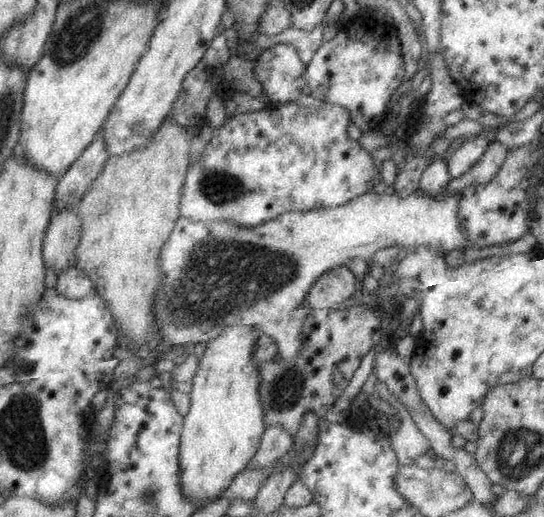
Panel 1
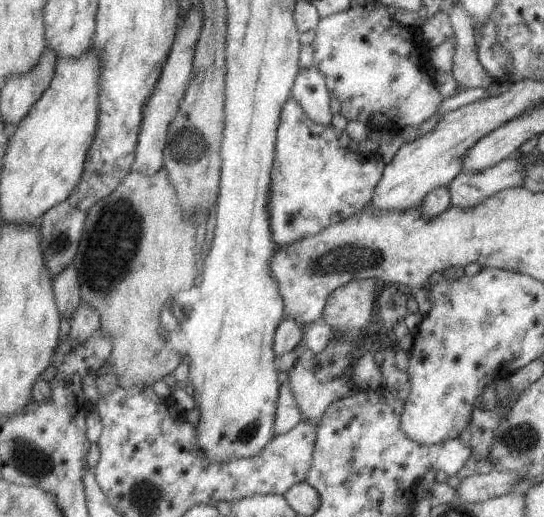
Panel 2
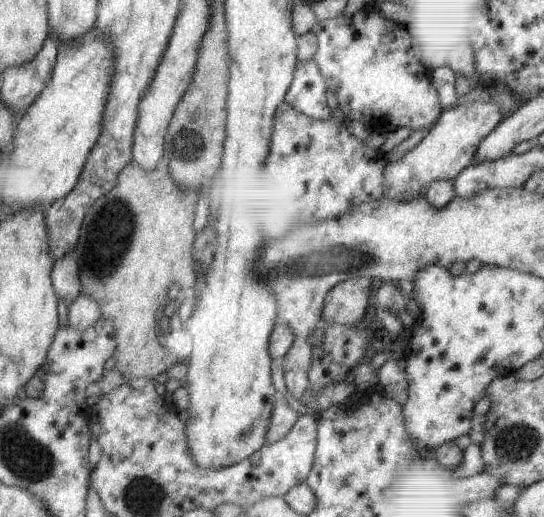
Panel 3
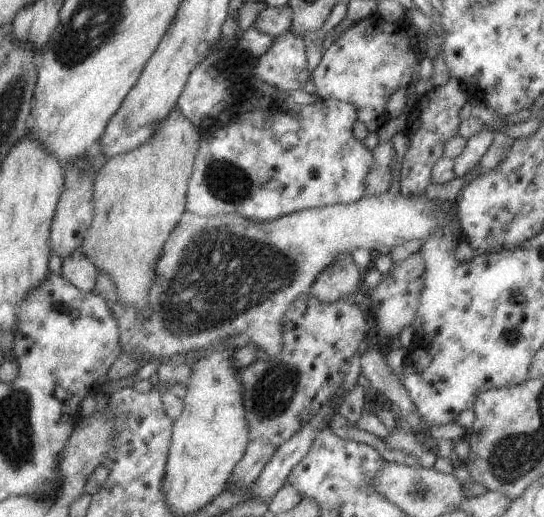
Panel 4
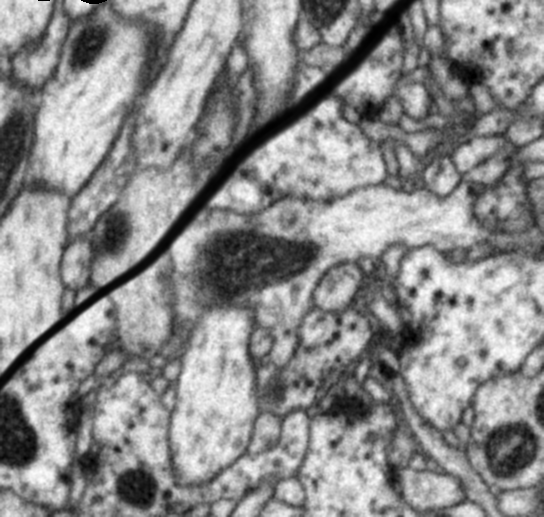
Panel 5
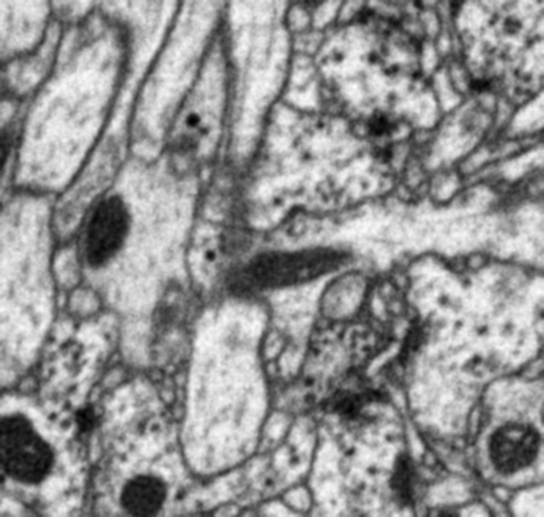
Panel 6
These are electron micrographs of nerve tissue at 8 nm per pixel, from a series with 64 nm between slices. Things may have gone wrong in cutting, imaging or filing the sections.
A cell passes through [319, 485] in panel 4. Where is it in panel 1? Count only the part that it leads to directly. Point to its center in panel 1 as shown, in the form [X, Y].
[351, 475]

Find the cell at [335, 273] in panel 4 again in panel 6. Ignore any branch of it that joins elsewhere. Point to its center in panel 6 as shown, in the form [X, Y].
[342, 301]

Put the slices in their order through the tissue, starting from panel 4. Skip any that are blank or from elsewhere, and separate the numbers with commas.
4, 1, 5, 6, 3, 2

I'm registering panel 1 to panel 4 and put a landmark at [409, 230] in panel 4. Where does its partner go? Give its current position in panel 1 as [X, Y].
[401, 232]

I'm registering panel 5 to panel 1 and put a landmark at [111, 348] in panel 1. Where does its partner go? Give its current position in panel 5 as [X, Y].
[112, 338]

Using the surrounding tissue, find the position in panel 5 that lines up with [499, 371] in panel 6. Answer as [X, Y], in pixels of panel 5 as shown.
[496, 367]

